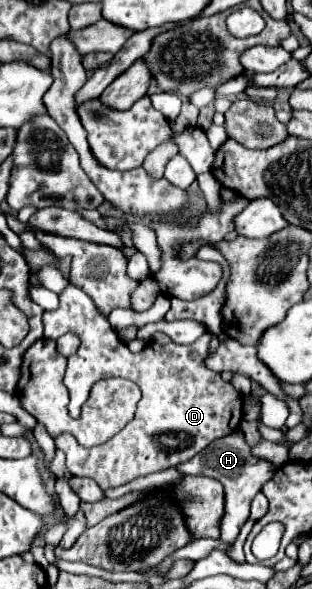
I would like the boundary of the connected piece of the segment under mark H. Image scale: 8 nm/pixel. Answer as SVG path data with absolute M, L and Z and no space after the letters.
M233 431L231 435L213 441L209 447L205 447L205 451L201 451L201 455L195 455L193 459L177 465L177 471L181 471L181 475L213 477L223 483L223 487L225 487L225 515L221 519L221 541L227 543L227 551L229 551L233 547L243 523L249 519L251 499L273 477L275 467L265 459L253 457L249 453L249 447L243 441L243 433Z

